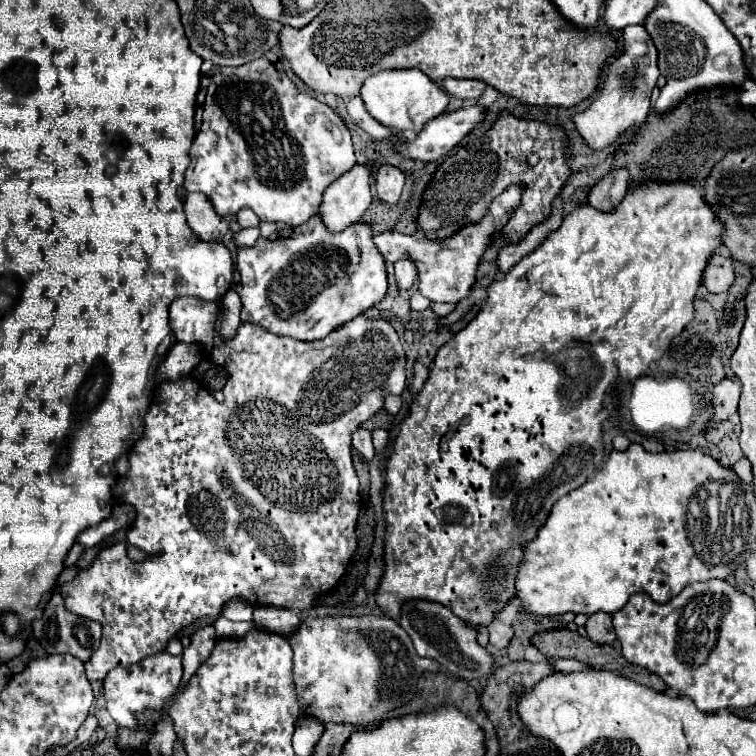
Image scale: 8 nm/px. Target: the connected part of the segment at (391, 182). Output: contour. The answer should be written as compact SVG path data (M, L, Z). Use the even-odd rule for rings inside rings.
M385 164L377 170L377 194L381 200L393 204L399 200L401 190L405 186L405 174L401 168L393 164Z

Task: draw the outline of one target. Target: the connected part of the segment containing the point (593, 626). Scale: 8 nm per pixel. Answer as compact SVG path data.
M597 612L597 614L589 616L589 620L585 624L587 636L597 644L613 644L617 640L617 636L615 636L611 620L613 620L613 616L609 616L607 612Z

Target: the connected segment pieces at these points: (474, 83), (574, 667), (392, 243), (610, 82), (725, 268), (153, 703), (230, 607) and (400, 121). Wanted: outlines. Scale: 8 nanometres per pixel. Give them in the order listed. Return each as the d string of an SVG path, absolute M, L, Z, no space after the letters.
M445 78L441 80L443 88L447 94L455 98L479 98L481 92L485 90L485 84L481 80L457 80L457 78Z
M551 660L555 668L559 668L559 672L565 674L573 674L573 672L581 672L581 670L591 670L591 666L577 662L577 660Z
M509 186L501 196L497 196L491 202L489 214L481 222L465 226L463 230L453 234L453 238L445 238L445 242L429 242L429 238L425 238L421 232L413 236L405 236L399 232L383 232L375 236L375 246L385 258L385 262L397 262L399 258L409 258L415 264L419 276L419 292L425 298L429 298L431 302L457 304L461 298L469 294L469 288L475 282L477 264L491 242L491 234L501 230L501 226L509 220L509 214L513 214L515 206L519 206L519 198L521 198L521 186Z
M633 24L623 30L625 34L625 50L615 56L603 76L603 90L599 90L599 98L589 106L589 110L575 114L573 122L587 144L595 150L609 146L619 134L631 128L637 122L645 122L649 114L651 92L657 86L657 78L661 76L657 66L657 48L645 30L645 24Z
M715 254L709 260L709 266L705 268L705 278L703 278L703 286L717 294L717 292L727 292L729 286L735 280L735 268L733 268L733 260L721 254Z
M161 652L155 656L149 656L137 666L129 666L129 670L111 670L107 678L103 680L103 694L107 700L107 710L117 722L117 726L133 728L135 726L135 712L141 712L145 708L159 710L163 700L173 696L181 684L183 668L181 668L181 656L173 656L169 652Z
M229 600L225 604L223 616L233 620L233 622L253 622L253 606L243 602L243 600Z
M403 68L403 70L383 70L379 74L369 76L361 86L361 98L365 102L367 112L391 130L413 130L419 132L431 118L439 116L447 108L447 94L441 90L437 82L425 76L419 68Z

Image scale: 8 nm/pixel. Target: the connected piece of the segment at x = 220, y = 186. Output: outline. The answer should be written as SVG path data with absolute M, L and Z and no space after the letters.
M259 58L253 62L247 62L243 66L237 68L209 68L207 72L201 74L201 88L197 94L197 108L195 108L195 140L193 140L193 150L191 150L191 168L185 174L185 190L187 192L201 192L209 198L209 202L213 204L215 212L221 216L233 216L237 214L241 208L251 208L261 220L265 222L275 222L275 224L285 224L285 226L301 226L309 220L309 216L313 216L315 212L309 210L309 206L315 206L315 198L319 200L323 190L329 186L329 182L333 182L335 178L343 176L345 172L349 172L355 166L355 150L353 150L353 140L351 140L351 132L349 128L343 124L343 120L323 102L319 102L313 96L307 96L303 92L299 92L295 88L295 84L289 80L289 76L279 70L273 62L269 62L269 58Z

